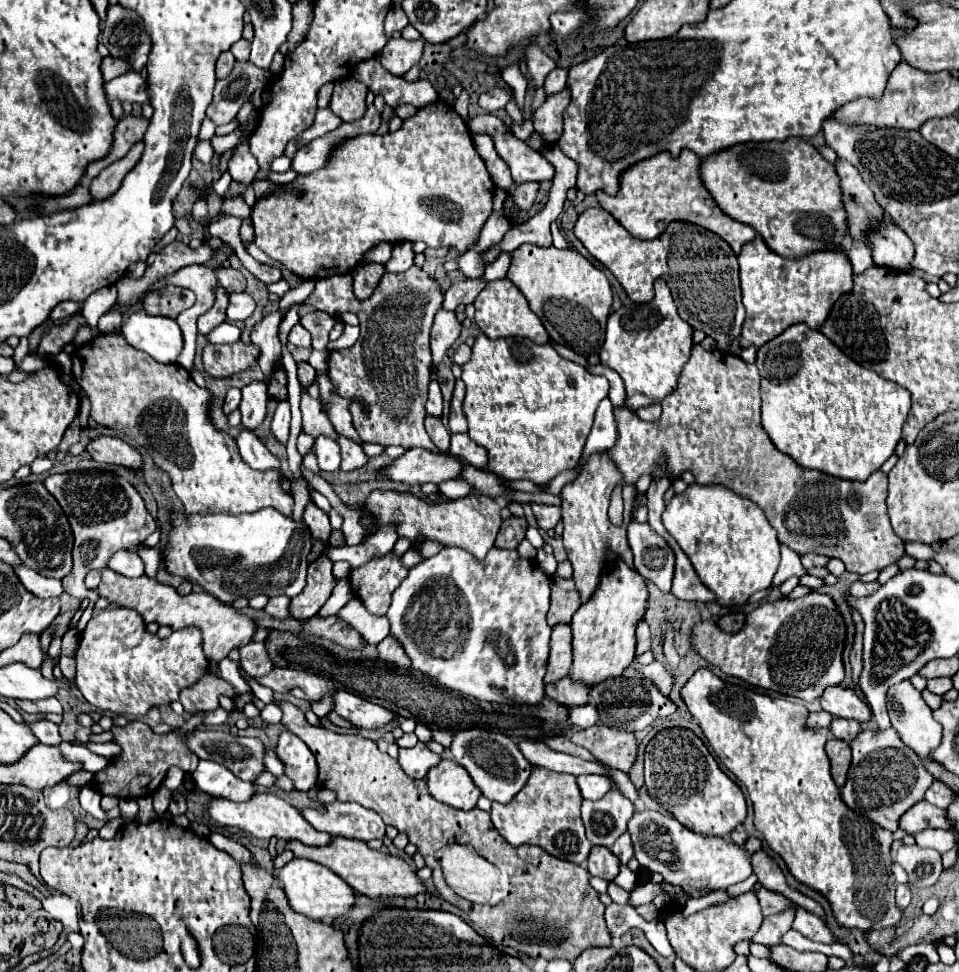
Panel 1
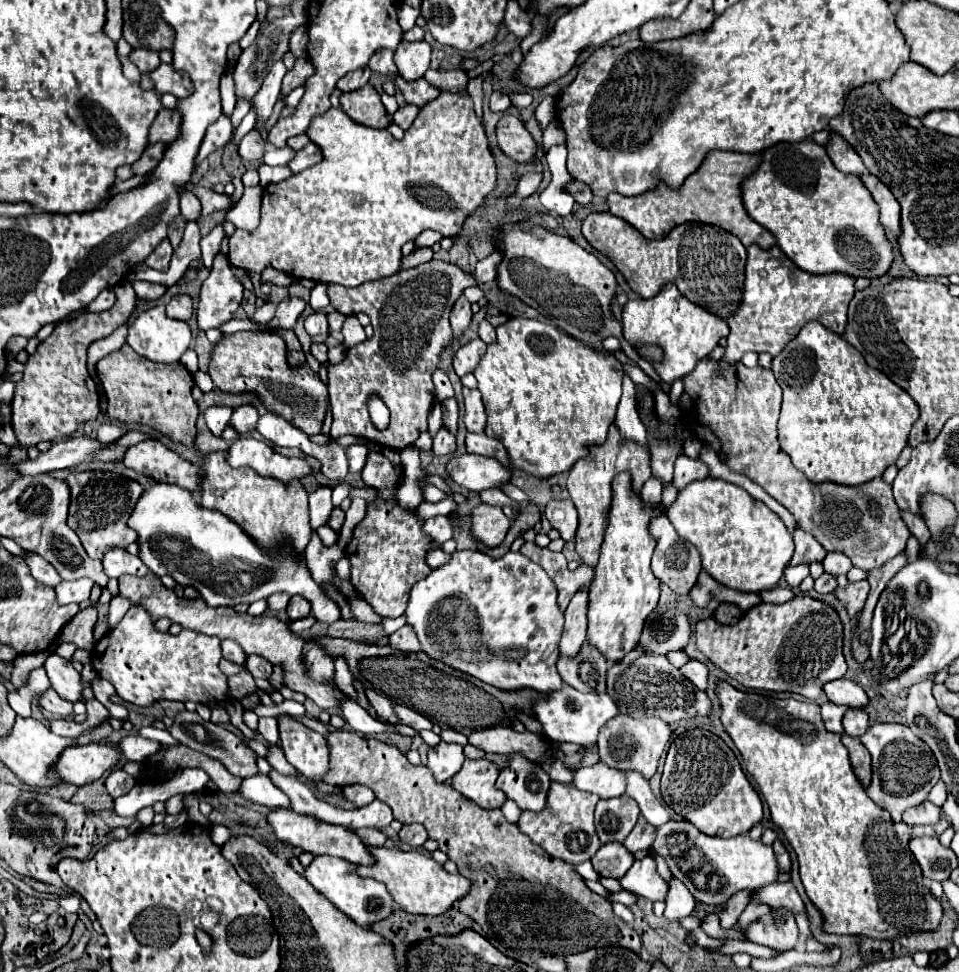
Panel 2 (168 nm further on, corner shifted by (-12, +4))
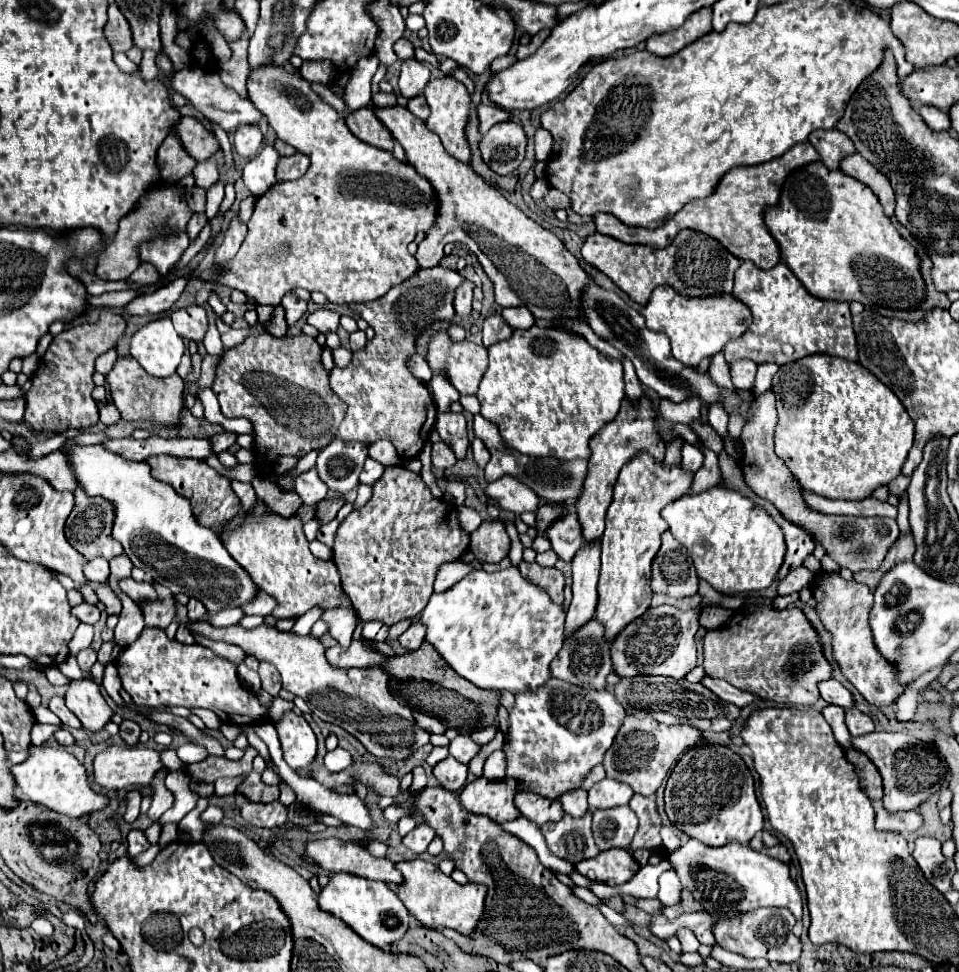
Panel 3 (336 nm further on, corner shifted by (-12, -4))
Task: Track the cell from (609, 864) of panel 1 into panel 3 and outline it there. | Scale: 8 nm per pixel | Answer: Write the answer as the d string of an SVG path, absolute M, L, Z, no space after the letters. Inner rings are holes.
M609 849L601 851L593 859L575 863L575 871L579 871L589 881L621 885L627 883L635 875L635 871L639 871L639 863L625 849Z

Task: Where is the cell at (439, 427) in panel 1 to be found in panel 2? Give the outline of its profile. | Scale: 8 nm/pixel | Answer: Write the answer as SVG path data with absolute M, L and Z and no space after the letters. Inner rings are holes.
M441 427L437 437L433 439L433 453L435 455L449 455L455 451L455 435L447 431L447 427Z

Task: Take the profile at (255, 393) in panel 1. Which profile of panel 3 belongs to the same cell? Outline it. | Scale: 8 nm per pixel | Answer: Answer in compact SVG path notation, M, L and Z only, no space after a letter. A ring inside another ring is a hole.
M219 433L219 435L215 435L215 437L211 437L209 441L211 441L211 449L213 449L213 455L219 455L221 451L227 451L231 445L235 445L235 439L237 439L237 435L235 433Z

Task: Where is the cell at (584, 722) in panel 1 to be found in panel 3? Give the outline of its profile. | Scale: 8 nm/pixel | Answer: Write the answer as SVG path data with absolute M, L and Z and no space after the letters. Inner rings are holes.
M555 677L537 691L517 693L515 705L509 709L509 729L503 745L507 777L523 783L521 791L537 793L551 801L579 789L591 769L603 763L603 755L625 715L623 705L607 689L591 691Z

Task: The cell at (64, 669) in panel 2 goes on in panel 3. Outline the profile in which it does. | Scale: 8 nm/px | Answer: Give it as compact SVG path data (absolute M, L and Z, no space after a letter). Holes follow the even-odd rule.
M71 681L65 701L67 707L71 707L71 711L79 717L83 729L91 733L103 731L113 717L113 709L107 705L95 681Z

